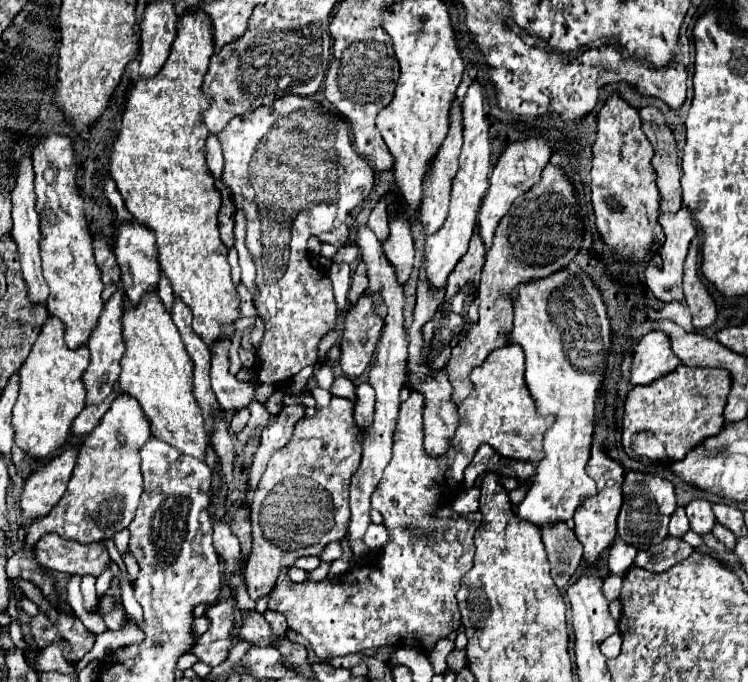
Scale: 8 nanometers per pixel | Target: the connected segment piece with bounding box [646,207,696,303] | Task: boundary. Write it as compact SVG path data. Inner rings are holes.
M682 207L678 213L660 213L660 225L664 229L666 241L660 247L660 257L662 257L662 265L658 267L656 261L652 261L646 267L646 287L654 293L656 299L670 303L670 301L682 301L682 263L686 259L686 251L690 241L696 235L694 223L690 219L690 215L686 213L686 209Z

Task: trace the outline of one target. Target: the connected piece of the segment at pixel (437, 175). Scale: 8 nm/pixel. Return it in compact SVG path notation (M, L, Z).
M454 103L452 107L452 113L450 113L450 131L436 155L436 159L432 161L432 167L426 175L426 181L424 181L424 201L422 201L422 211L420 211L420 221L424 225L424 235L432 235L436 233L446 215L448 215L448 203L450 203L450 185L452 185L452 179L458 171L458 155L460 155L460 147L462 147L462 113L458 109L458 105Z

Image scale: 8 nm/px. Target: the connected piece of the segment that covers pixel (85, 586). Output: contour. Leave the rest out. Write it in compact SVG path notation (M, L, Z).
M85 575L81 581L81 592L83 596L83 604L88 612L94 612L97 606L97 592L95 588L96 579L91 575Z

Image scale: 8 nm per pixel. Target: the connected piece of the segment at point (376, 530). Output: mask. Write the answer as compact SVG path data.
M370 525L370 529L364 533L362 541L368 549L380 549L386 543L386 531L382 529L382 525Z

